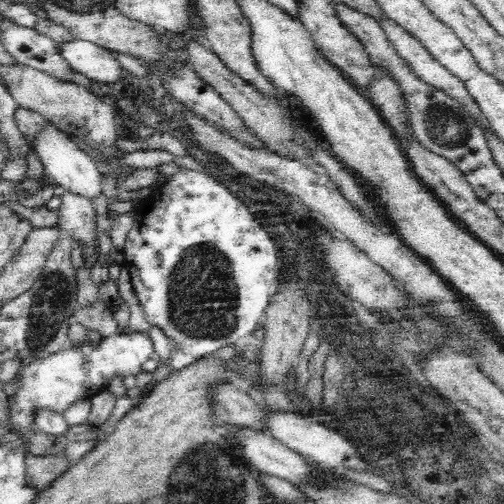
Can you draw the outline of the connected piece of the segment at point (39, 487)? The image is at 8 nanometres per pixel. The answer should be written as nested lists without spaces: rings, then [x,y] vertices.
[[[28,454],[26,457],[25,482],[32,488],[34,496],[46,490],[70,468],[71,464],[63,454],[55,457],[37,457]]]

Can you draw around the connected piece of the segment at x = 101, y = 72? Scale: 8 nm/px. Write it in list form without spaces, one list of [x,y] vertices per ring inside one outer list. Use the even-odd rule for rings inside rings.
[[[70,38],[56,43],[56,50],[64,58],[70,70],[82,73],[98,82],[112,82],[121,77],[121,65],[109,55],[108,50],[95,42]]]

